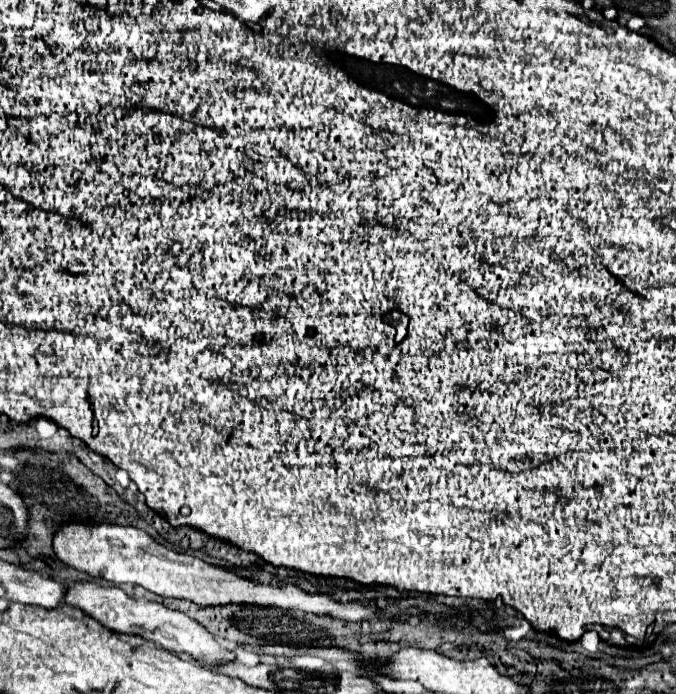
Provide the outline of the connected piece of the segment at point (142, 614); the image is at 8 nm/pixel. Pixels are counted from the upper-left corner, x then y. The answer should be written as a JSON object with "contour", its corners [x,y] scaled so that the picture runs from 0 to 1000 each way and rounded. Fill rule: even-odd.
{"contour":[[[111,839],[111,841],[102,841],[99,870],[111,873],[111,876],[120,876],[123,882],[129,882],[132,888],[138,888],[141,893],[146,893],[149,899],[155,899],[164,908],[217,919],[217,922],[229,925],[232,931],[259,939],[268,948],[283,948],[283,951],[294,954],[297,960],[315,963],[315,960],[324,960],[324,957],[333,957],[333,954],[348,951],[348,939],[345,937],[324,931],[324,925],[318,922],[318,916],[312,911],[306,911],[297,899],[291,899],[288,893],[283,893],[271,882],[250,879],[241,870],[220,867],[214,862],[206,862],[206,865],[191,862],[173,844],[149,847],[149,844],[135,841],[135,839]]]}

